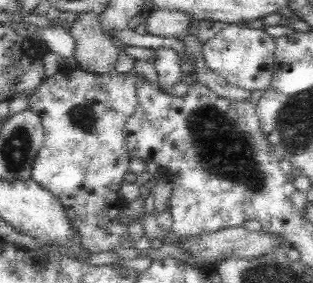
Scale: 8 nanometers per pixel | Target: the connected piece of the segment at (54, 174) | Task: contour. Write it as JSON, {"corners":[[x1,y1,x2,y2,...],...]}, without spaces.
{"corners":[[76,67,46,78,29,99,29,108,40,116,45,131,43,148,33,161,31,177,62,202,64,209,80,229,83,245,91,253,118,249,122,247,122,239,130,239,128,223,120,217,127,202,118,196,118,190,124,183,124,175,129,171,131,160,125,142,125,125,136,111,137,87,143,81,142,75,131,70,127,73,112,70,95,74,88,70,78,71]]}

